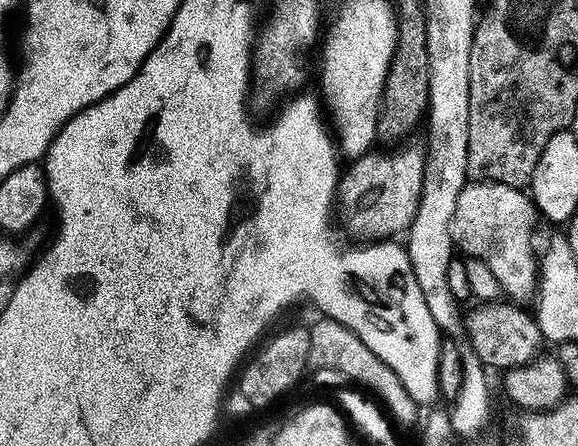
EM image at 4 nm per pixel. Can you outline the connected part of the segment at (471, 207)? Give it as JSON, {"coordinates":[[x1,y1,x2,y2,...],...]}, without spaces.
{"coordinates":[[471,181,461,189,461,197,457,197,457,209,453,209,453,221,451,222,451,242,456,248,464,252,464,256,473,259,483,259,489,269,493,269,493,277,497,277,500,288,507,291,512,300,523,301,537,287,537,255,531,252,531,235,527,232,527,226,531,218,536,218,535,204,526,190,500,183,486,181]]}

